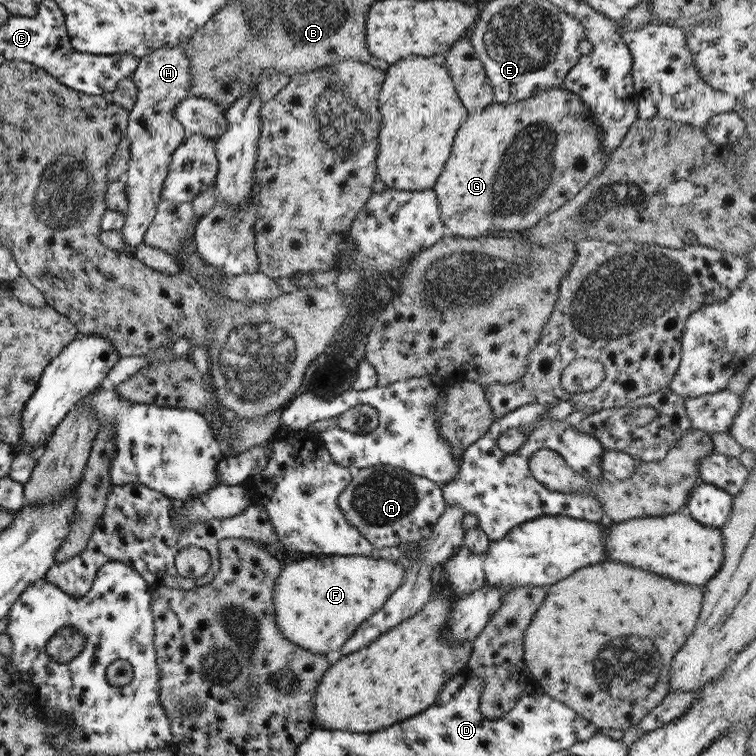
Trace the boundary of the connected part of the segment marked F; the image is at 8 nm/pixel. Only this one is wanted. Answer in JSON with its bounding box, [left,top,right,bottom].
[271,555,405,662]

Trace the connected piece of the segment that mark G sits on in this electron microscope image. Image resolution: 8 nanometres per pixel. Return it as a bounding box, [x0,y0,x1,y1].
[432,86,610,239]

